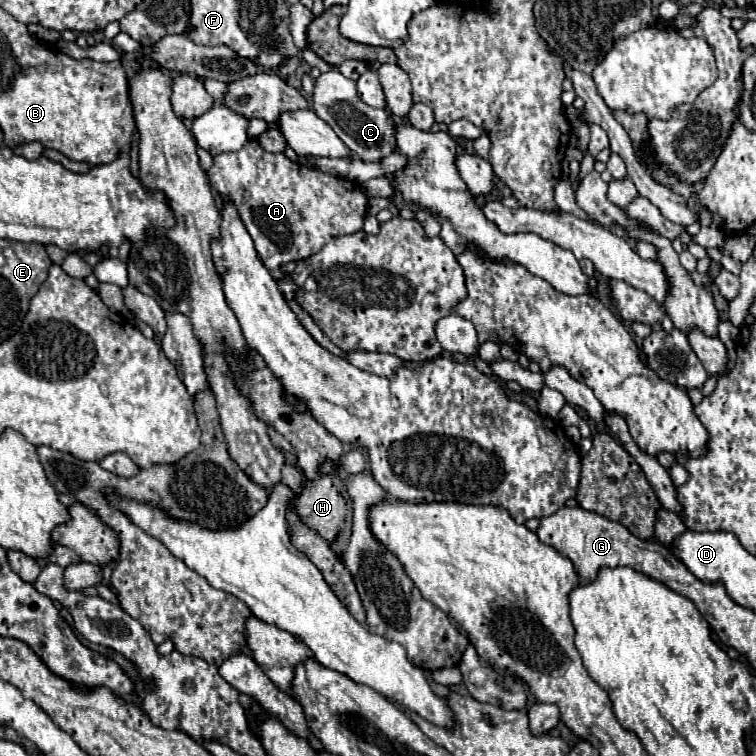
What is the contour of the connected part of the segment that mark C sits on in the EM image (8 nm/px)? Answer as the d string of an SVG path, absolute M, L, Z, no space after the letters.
M339 70L321 72L315 80L313 88L313 110L319 118L323 118L337 136L363 160L363 162L379 162L395 150L395 132L391 124L391 114L383 108L367 106L355 88L355 80L345 78Z

